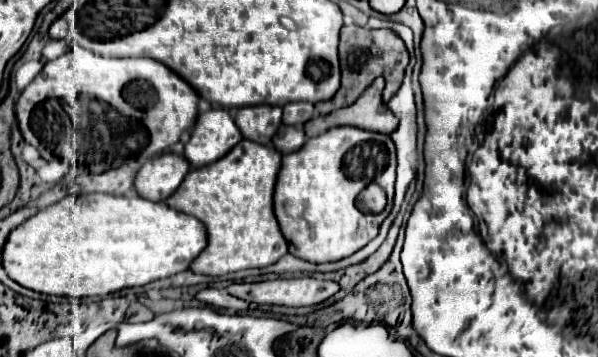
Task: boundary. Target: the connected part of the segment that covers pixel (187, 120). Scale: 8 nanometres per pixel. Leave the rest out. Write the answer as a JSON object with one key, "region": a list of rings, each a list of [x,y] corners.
{"region":[[[73,44],[63,56],[49,60],[43,66],[43,70],[37,74],[37,78],[19,96],[19,100],[17,100],[17,122],[19,122],[19,128],[21,128],[27,144],[35,146],[45,160],[69,160],[71,164],[87,166],[91,172],[99,174],[99,172],[107,172],[111,168],[119,168],[123,164],[139,164],[141,166],[143,160],[149,160],[153,154],[159,154],[159,152],[167,150],[169,146],[173,146],[175,142],[179,142],[181,136],[185,132],[189,132],[197,122],[197,114],[199,114],[197,104],[199,104],[199,94],[185,80],[181,80],[175,72],[171,72],[165,64],[161,64],[153,58],[103,58],[103,56],[93,54],[91,50],[85,50],[85,48],[79,48],[77,44]]]}

